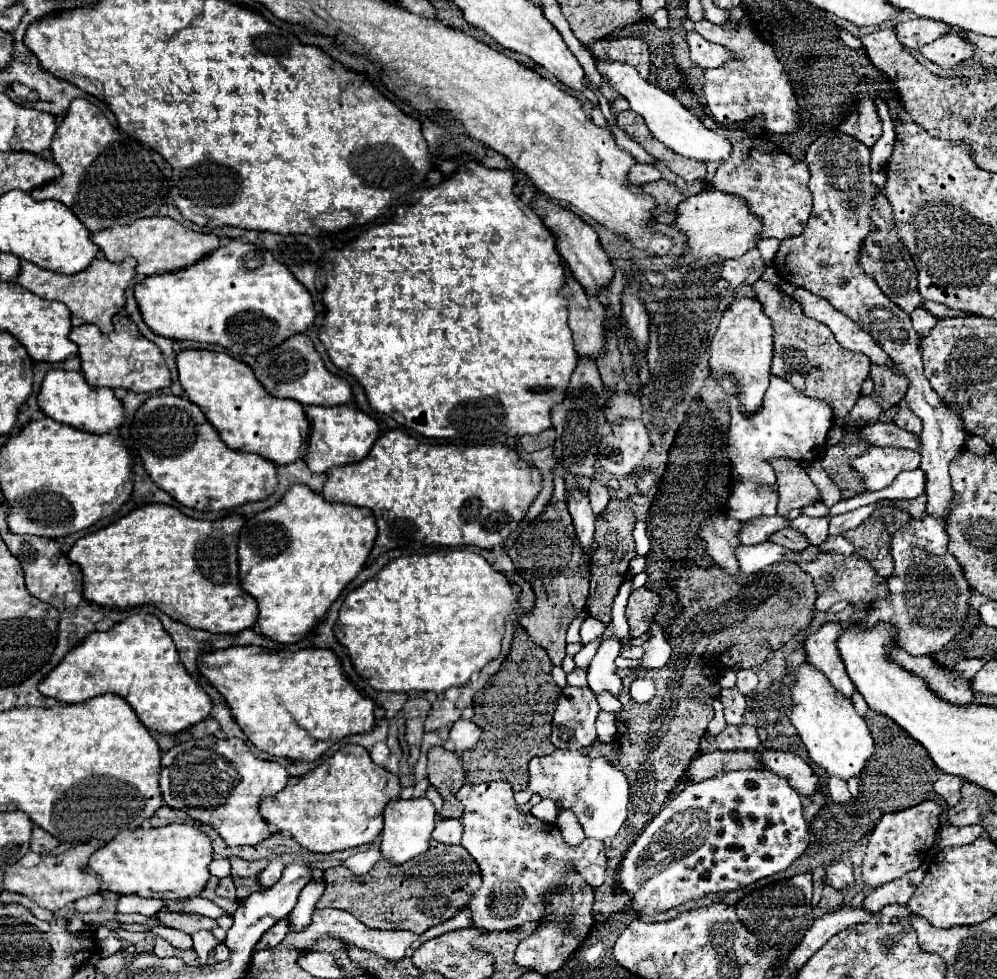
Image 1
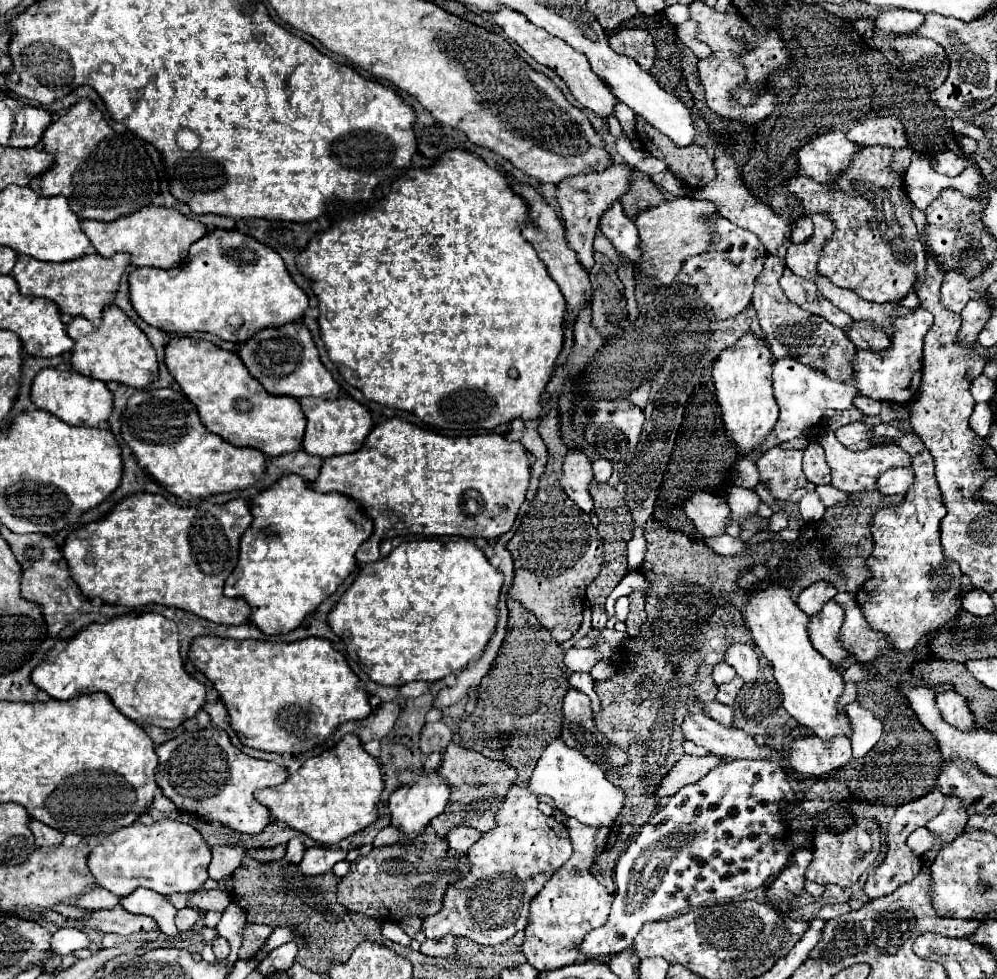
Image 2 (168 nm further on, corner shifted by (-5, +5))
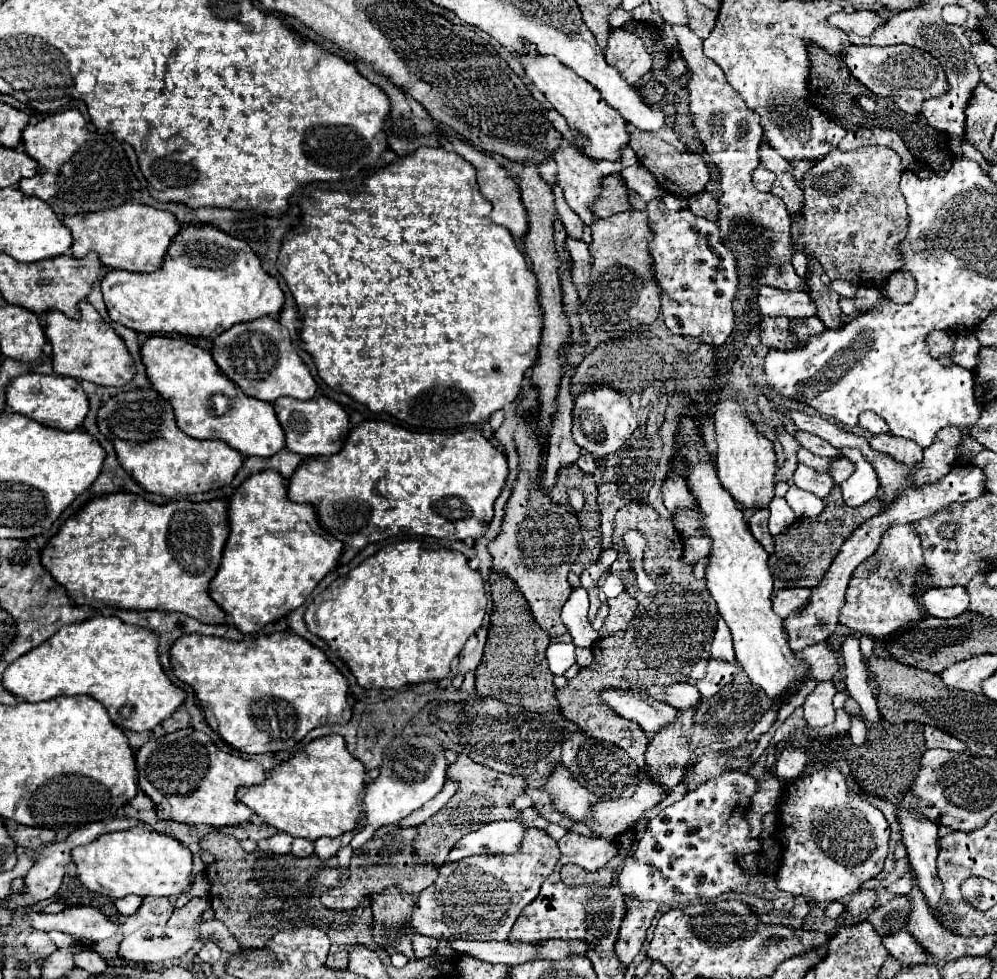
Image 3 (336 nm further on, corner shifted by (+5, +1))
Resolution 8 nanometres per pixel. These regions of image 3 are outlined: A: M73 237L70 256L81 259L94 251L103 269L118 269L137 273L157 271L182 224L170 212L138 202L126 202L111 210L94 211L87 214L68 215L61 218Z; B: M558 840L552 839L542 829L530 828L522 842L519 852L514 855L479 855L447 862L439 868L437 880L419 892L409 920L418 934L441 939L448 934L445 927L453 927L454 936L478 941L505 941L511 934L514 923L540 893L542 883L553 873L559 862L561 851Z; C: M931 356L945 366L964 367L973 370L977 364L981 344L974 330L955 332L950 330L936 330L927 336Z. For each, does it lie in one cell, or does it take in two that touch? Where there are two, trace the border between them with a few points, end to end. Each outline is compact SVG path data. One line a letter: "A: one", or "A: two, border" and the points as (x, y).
A: one
B: one
C: two, border (958, 333), (947, 353), (947, 358), (952, 363)

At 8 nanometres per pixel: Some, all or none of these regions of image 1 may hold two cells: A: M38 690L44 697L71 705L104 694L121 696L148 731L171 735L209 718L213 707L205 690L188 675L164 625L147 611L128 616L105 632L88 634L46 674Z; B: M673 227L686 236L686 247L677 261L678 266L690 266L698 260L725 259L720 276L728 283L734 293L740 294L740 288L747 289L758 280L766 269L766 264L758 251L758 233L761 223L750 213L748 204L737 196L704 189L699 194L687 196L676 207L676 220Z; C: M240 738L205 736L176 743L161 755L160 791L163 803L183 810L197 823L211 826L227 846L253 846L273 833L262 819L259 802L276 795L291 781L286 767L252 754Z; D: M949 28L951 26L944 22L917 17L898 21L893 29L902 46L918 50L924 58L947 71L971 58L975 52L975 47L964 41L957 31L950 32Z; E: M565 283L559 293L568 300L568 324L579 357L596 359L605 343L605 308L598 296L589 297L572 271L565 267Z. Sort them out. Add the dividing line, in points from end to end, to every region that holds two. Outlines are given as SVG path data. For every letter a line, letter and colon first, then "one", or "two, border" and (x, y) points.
A: one
B: two, border (755, 247), (750, 247), (737, 257), (725, 259)
C: one
D: two, border (949, 32), (933, 39), (917, 49)
E: one

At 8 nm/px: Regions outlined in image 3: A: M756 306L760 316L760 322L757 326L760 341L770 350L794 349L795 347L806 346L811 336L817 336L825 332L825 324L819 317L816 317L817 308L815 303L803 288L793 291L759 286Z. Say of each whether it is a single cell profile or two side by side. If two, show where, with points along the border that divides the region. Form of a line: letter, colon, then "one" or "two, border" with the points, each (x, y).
A: two, border (815, 316), (792, 317), (779, 315), (760, 318)

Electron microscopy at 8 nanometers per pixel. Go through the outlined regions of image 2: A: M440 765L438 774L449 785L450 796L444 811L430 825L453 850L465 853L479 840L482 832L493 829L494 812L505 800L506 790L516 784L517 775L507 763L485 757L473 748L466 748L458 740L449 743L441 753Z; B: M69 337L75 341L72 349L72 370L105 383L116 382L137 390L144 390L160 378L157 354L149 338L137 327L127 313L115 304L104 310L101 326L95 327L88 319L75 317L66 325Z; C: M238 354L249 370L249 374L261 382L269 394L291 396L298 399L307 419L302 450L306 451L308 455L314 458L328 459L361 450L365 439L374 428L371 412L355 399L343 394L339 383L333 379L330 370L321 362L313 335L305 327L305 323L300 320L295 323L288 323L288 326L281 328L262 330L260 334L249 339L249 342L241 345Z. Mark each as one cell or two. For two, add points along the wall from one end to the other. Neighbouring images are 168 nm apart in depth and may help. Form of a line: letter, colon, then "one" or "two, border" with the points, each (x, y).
A: two, border (481, 832), (473, 826), (459, 824), (453, 826), (444, 835), (445, 837)
B: one
C: two, border (343, 394), (333, 399), (309, 396), (298, 400)

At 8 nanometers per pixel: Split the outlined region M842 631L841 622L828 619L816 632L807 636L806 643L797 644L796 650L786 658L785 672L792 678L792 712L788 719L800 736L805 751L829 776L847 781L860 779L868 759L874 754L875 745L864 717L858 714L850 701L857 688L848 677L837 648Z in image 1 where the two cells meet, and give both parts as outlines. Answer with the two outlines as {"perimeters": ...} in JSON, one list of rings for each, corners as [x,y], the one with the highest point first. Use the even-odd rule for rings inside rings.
{"perimeters":[[[[828,619],[828,622],[820,626],[816,632],[807,636],[805,655],[812,667],[828,677],[828,681],[833,684],[839,694],[850,699],[857,688],[848,677],[837,648],[837,640],[842,631],[841,622]]],[[[798,643],[796,650],[786,658],[786,674],[792,678],[790,693],[792,712],[788,716],[790,724],[800,736],[809,758],[829,776],[838,776],[847,781],[860,779],[875,751],[874,740],[864,717],[860,716],[846,696],[839,694],[828,677],[817,671],[805,655],[806,643]]]]}

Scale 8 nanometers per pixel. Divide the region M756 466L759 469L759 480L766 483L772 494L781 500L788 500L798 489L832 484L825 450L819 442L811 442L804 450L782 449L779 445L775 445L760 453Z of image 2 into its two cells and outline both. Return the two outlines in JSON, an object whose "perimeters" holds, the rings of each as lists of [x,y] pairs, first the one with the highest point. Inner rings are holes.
{"perimeters":[[[[811,442],[804,449],[802,468],[811,487],[832,484],[831,471],[826,461],[825,450],[819,442]]],[[[779,445],[760,453],[756,462],[757,469],[759,469],[759,480],[766,483],[777,499],[788,500],[798,489],[811,487],[802,468],[803,454],[804,450],[782,449]]]]}

